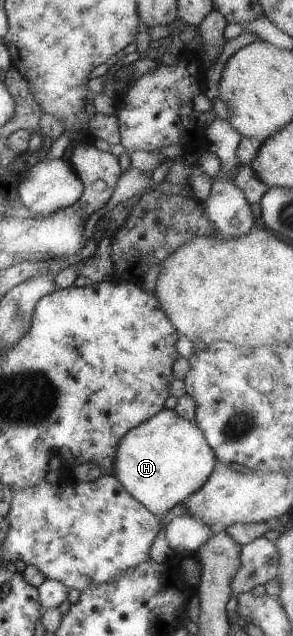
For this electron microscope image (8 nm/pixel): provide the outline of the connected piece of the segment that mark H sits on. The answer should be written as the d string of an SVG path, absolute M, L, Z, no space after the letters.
M164 407L122 435L115 451L110 469L112 476L147 511L158 516L183 503L218 466L213 450L195 423L183 419L174 409Z

